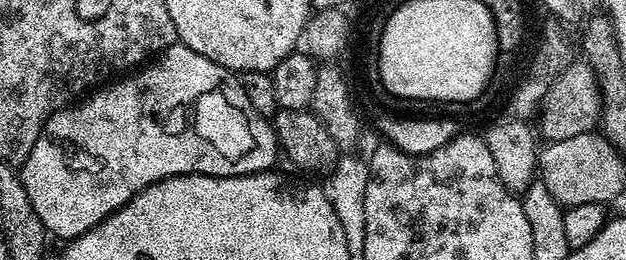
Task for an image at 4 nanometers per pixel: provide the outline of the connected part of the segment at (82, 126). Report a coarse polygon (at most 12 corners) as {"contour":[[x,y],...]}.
{"contour":[[177,43],[50,113],[19,170],[53,238],[148,185],[278,157],[239,76]]}

